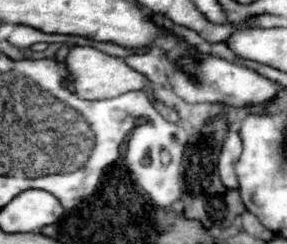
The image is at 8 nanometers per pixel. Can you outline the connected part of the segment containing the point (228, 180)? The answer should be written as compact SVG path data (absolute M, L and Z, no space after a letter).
M229 132L225 138L225 144L221 148L221 156L219 156L219 176L223 180L223 184L227 188L237 188L237 174L235 174L235 164L239 160L243 146L241 146L241 138L237 132Z

